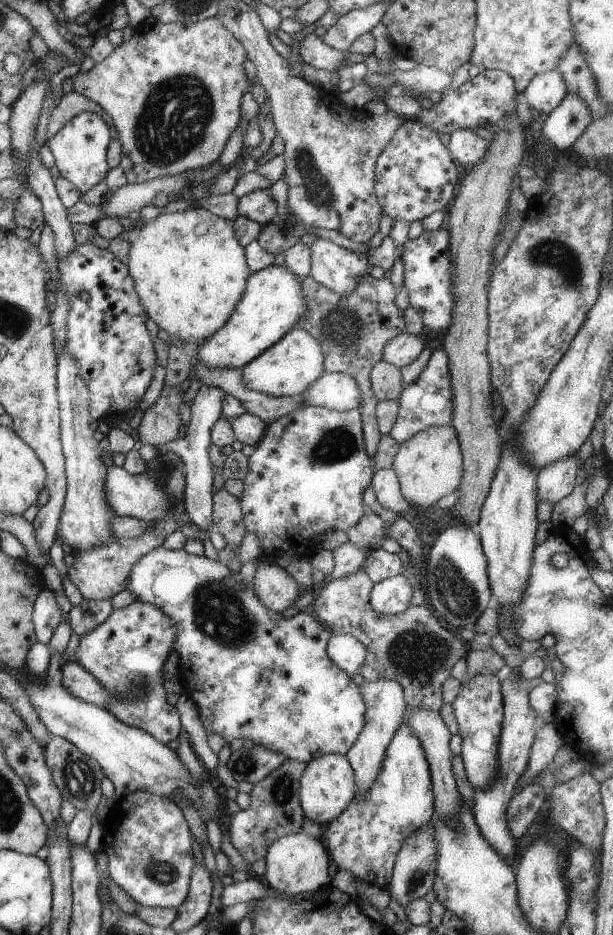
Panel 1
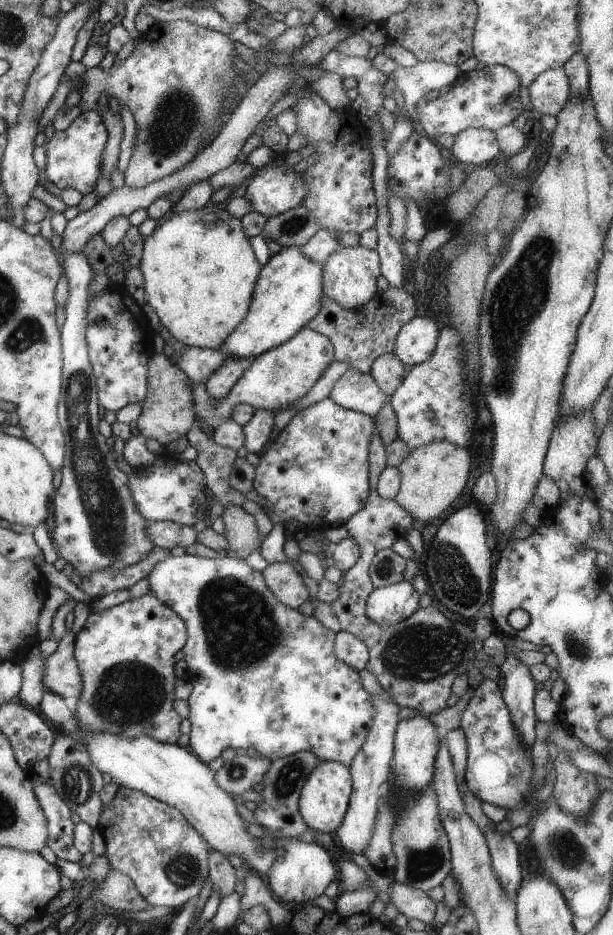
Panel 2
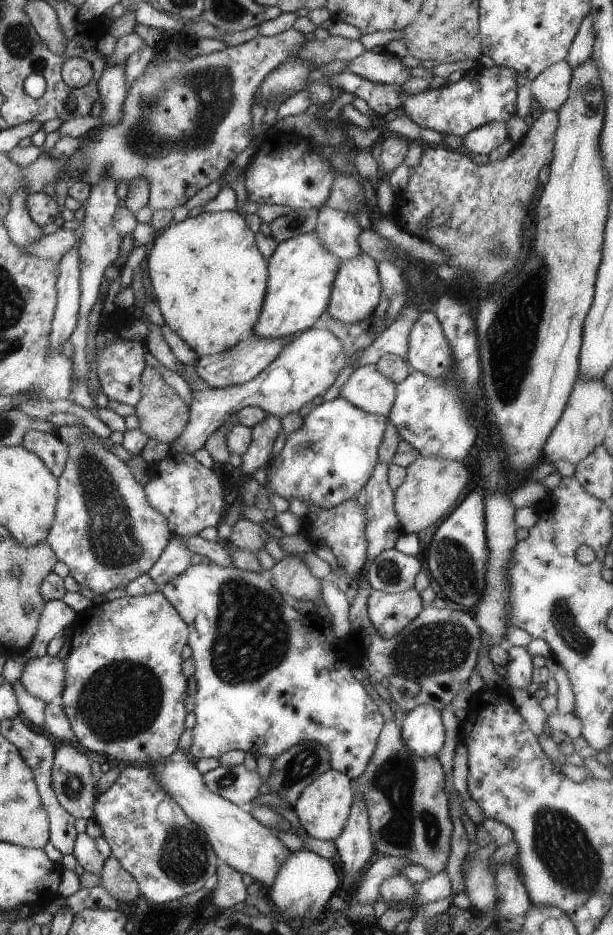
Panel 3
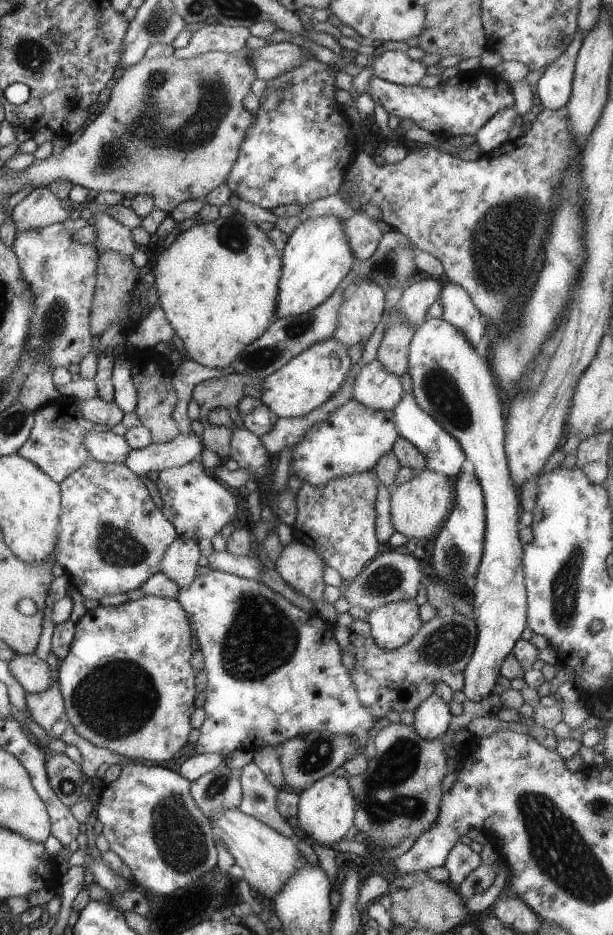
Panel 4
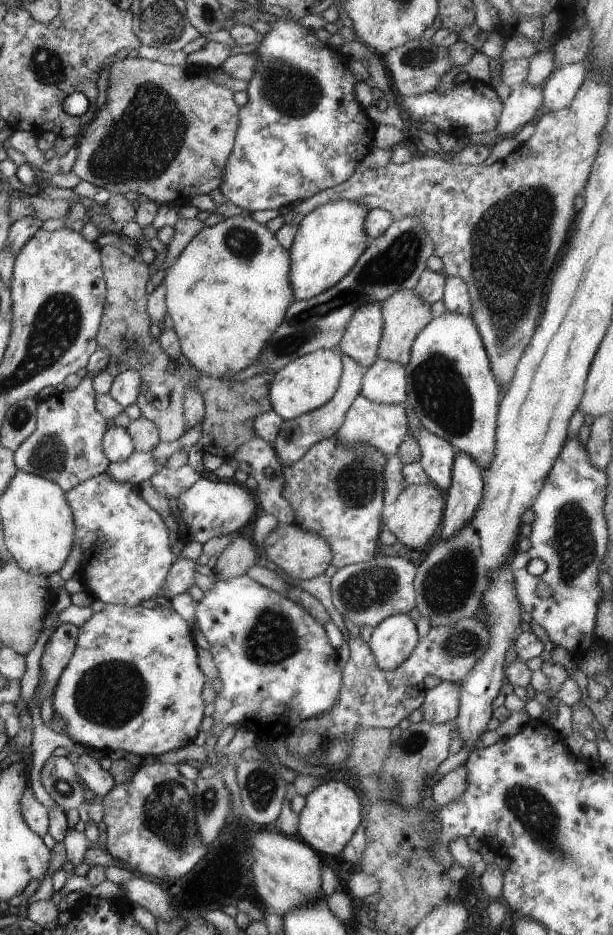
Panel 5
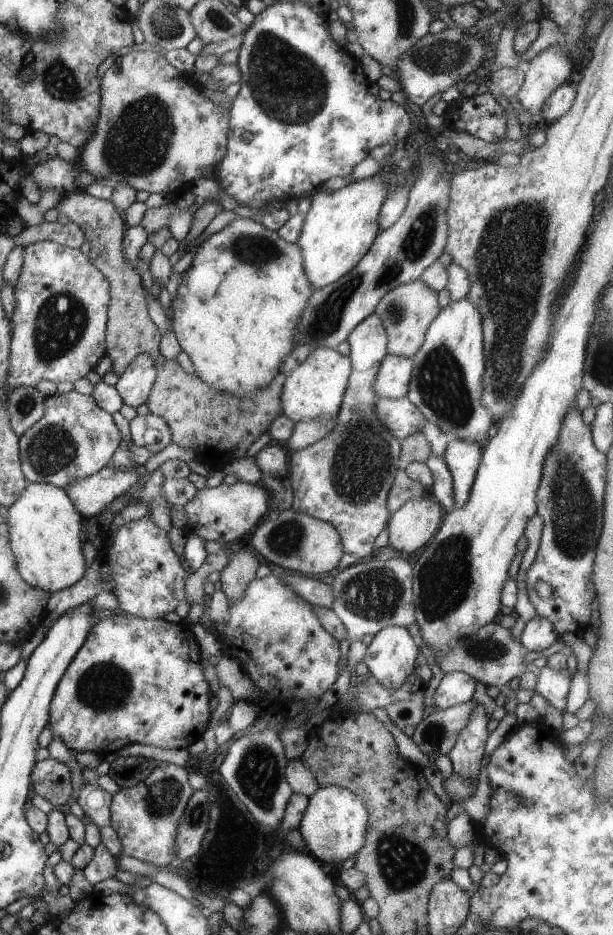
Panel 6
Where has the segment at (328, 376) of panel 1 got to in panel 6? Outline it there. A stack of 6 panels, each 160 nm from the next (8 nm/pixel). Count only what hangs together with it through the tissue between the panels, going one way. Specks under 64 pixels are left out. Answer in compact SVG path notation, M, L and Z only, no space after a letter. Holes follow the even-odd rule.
M386 355L373 378L373 392L378 398L399 399L407 394L411 380L411 359Z

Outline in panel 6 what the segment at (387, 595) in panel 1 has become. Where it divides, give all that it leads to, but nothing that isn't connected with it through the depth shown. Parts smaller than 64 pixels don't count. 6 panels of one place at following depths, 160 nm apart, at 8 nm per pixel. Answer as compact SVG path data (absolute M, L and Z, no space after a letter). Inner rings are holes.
M387 626L373 636L362 661L383 688L395 690L411 674L418 654L407 627Z

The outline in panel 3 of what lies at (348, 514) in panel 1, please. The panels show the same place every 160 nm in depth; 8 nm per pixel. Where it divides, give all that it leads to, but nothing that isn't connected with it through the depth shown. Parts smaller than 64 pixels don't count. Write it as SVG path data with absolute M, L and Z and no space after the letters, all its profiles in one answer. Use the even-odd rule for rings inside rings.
M339 396L329 402L322 399L316 401L302 419L301 428L287 435L283 448L269 461L265 470L264 493L276 494L287 502L291 498L299 498L307 506L319 508L333 508L347 500L360 499L362 488L378 462L378 447L387 426L386 417L363 412Z

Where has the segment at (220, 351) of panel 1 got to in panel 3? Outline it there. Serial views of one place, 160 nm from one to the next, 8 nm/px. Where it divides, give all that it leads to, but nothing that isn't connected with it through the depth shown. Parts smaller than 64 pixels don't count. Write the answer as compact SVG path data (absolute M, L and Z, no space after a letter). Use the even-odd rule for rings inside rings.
M315 231L281 242L267 260L263 304L250 333L257 338L283 338L304 332L326 312L335 272L341 264L319 242Z

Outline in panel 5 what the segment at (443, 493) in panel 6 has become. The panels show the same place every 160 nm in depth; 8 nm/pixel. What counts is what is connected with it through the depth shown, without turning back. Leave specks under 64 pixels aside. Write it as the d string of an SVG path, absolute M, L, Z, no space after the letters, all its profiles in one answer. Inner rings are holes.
M425 428L413 436L420 448L419 464L429 480L441 492L446 491L451 482L452 460L456 450L449 442L431 434Z

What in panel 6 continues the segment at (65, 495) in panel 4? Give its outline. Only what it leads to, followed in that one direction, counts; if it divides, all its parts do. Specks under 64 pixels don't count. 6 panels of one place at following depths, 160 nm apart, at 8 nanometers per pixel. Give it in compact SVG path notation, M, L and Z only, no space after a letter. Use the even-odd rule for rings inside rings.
M114 515L103 536L101 536L101 548L97 548L96 556L101 562L105 562L111 568L111 588L110 593L117 600L117 608L123 612L138 618L162 618L167 612L172 612L175 606L185 599L183 587L188 577L181 565L183 563L177 554L173 552L167 532L153 524L153 520L146 515L139 520L129 520L124 524L116 525L113 522Z

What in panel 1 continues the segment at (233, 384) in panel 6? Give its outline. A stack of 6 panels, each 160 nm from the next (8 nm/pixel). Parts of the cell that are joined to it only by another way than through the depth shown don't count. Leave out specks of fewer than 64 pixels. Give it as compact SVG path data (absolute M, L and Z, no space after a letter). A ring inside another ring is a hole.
M195 207L185 210L184 212L173 212L171 214L166 214L161 211L159 216L149 220L149 222L143 222L143 224L138 223L135 230L131 234L126 235L125 238L129 244L127 264L125 266L129 278L131 278L135 294L137 294L138 302L141 308L143 308L143 312L145 312L146 316L155 323L154 328L163 329L170 337L200 345L203 343L203 340L207 340L217 328L221 328L221 326L225 324L225 320L229 318L231 310L235 308L237 300L239 300L241 294L243 294L247 276L250 276L251 274L247 269L243 247L239 246L237 240L235 240L231 221L216 216L206 209L198 209Z

